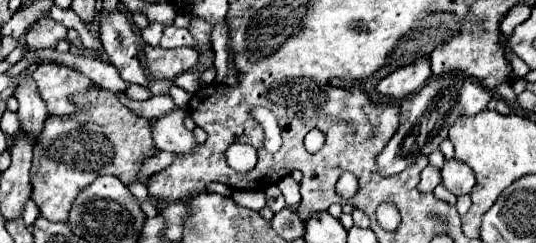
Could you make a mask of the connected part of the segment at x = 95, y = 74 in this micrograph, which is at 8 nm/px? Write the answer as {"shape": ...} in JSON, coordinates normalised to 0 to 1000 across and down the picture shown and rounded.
{"shape":[[[76,202],[67,222],[78,239],[118,255],[121,272],[155,296],[159,313],[170,321],[170,337],[177,354],[188,354],[196,370],[211,370],[211,379],[229,379],[237,362],[237,346],[226,329],[226,313],[218,305],[218,288],[200,263],[200,255],[185,255],[185,247],[159,247],[151,230],[136,230],[132,214],[110,218],[106,206]]]}

